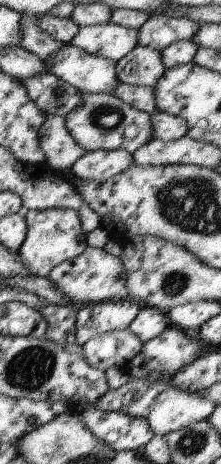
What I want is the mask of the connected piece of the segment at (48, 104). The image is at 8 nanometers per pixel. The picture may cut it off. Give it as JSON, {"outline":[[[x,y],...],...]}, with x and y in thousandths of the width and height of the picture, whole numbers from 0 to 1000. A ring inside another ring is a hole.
{"outline":[[[199,153],[90,177],[127,211],[208,248],[290,252],[367,222],[357,194],[235,157]]]}

